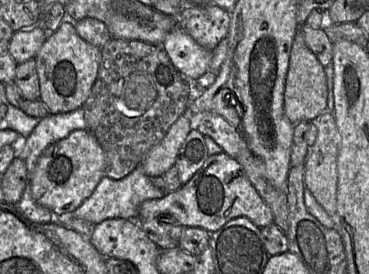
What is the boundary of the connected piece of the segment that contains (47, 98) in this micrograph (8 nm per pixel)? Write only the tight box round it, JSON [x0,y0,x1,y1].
[34,23,102,115]

